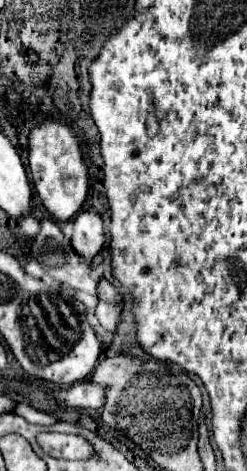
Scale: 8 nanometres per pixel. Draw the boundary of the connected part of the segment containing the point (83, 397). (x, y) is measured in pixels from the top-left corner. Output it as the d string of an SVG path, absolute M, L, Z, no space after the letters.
M89 381L75 383L67 389L65 405L73 409L85 409L85 411L101 409L103 407L103 387L91 385Z

